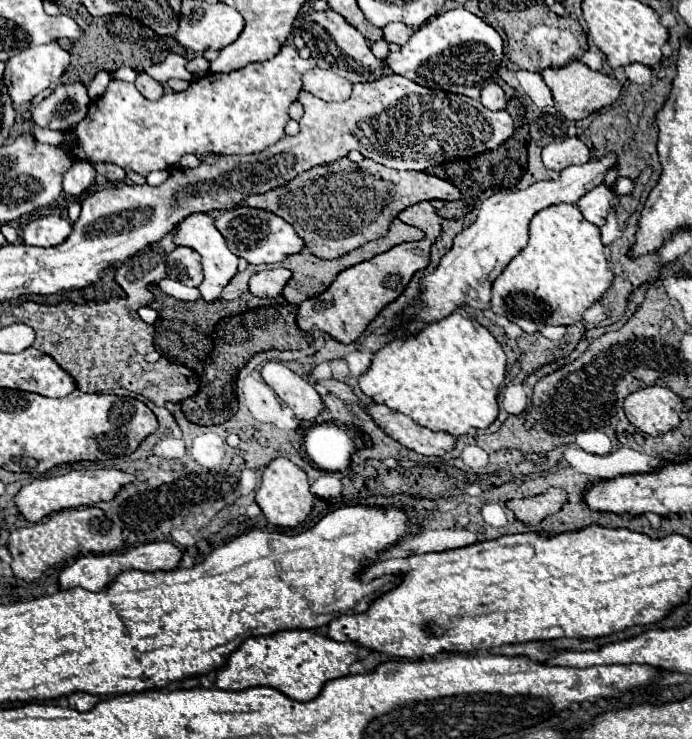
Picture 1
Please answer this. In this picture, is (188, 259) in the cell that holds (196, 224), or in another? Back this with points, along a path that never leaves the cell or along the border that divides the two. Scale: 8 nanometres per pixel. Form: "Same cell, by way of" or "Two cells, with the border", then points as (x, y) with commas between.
Two cells, with the border (176, 246), (190, 247), (197, 251), (200, 258), (202, 258), (204, 277), (199, 288)

